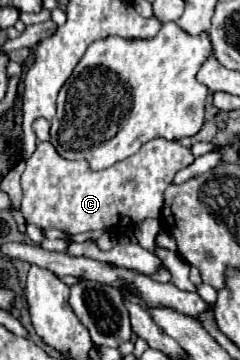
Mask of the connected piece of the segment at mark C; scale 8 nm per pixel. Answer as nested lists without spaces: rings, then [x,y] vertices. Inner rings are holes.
[[[153,139],[125,161],[119,161],[103,171],[93,171],[87,161],[63,159],[53,149],[53,143],[45,141],[39,143],[35,153],[27,159],[27,169],[21,177],[21,213],[27,223],[39,227],[55,227],[77,233],[105,229],[111,235],[121,237],[127,231],[133,231],[137,223],[161,217],[165,189],[171,185],[173,175],[191,163],[191,149],[177,145],[177,141]]]

